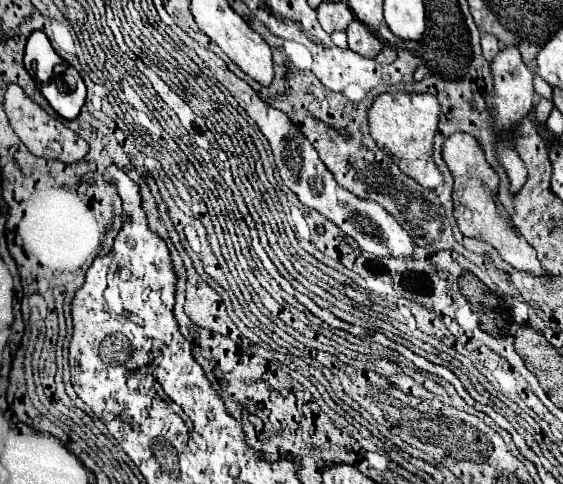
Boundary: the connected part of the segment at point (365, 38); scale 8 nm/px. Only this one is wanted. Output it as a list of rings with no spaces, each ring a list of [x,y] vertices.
[[[353,19],[347,29],[347,43],[349,49],[363,55],[363,57],[375,57],[381,51],[381,41],[375,37],[375,33],[371,33],[363,23],[359,23],[357,19]]]

